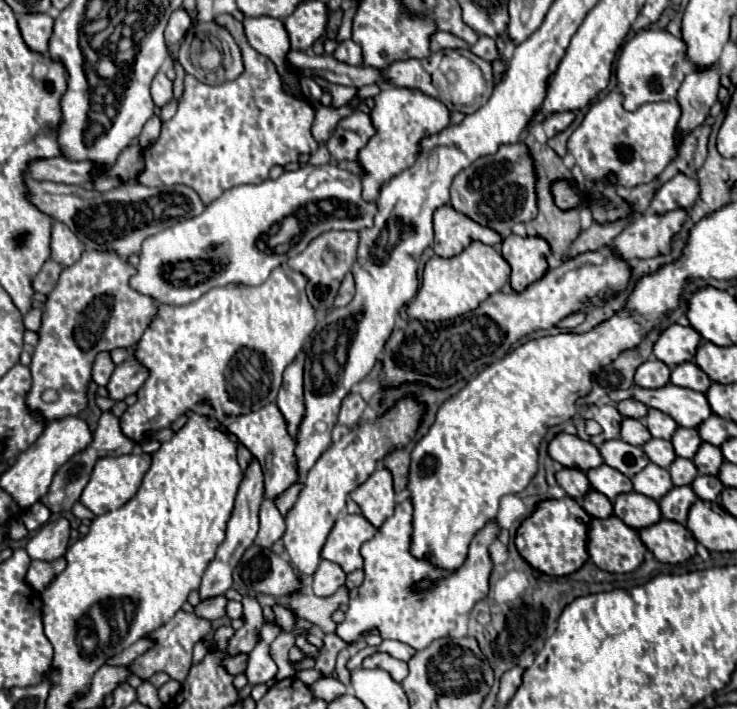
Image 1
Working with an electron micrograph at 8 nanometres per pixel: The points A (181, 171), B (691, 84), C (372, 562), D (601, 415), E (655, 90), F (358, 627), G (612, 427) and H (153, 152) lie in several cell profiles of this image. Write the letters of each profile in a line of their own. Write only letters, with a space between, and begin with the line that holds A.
A H
B
C F
D G
E

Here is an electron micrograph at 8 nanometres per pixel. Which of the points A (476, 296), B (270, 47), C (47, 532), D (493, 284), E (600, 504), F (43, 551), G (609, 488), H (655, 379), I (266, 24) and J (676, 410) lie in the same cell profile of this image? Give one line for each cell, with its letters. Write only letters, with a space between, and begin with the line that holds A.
A D
B I
C F
E
G
H
J

